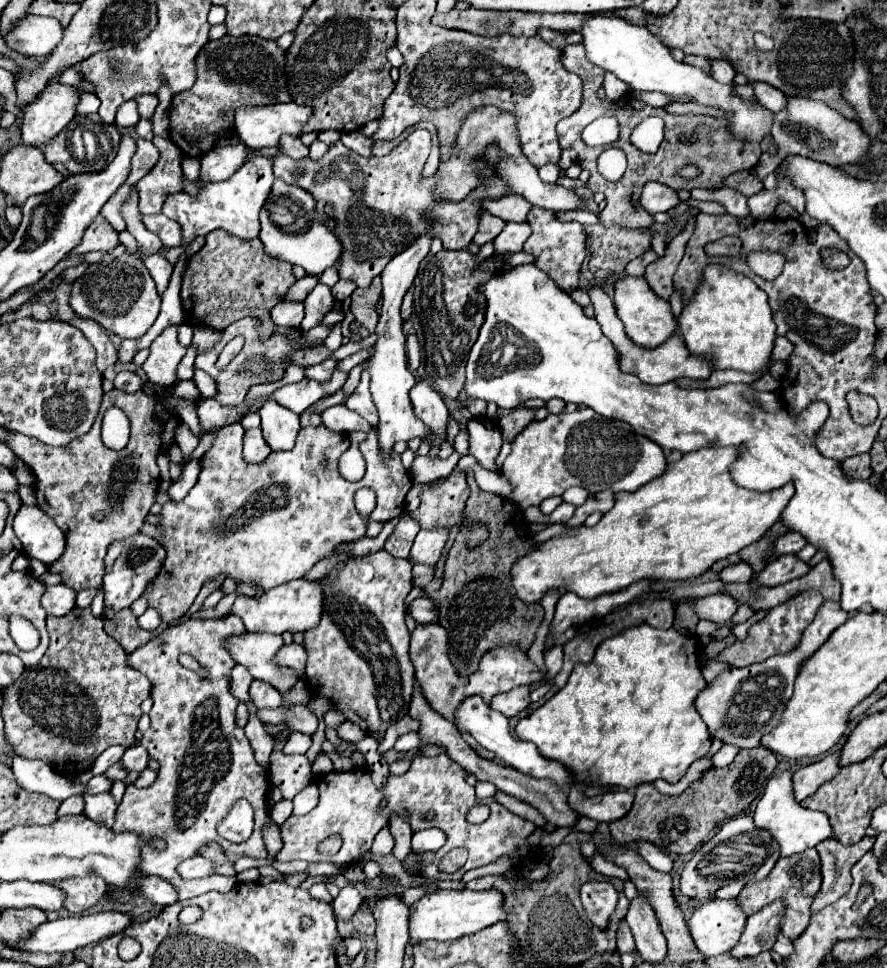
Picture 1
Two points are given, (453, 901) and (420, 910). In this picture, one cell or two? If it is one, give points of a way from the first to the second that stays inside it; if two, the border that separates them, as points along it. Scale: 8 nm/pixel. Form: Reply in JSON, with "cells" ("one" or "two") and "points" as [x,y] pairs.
{"cells":"one","points":[[440,912]]}

